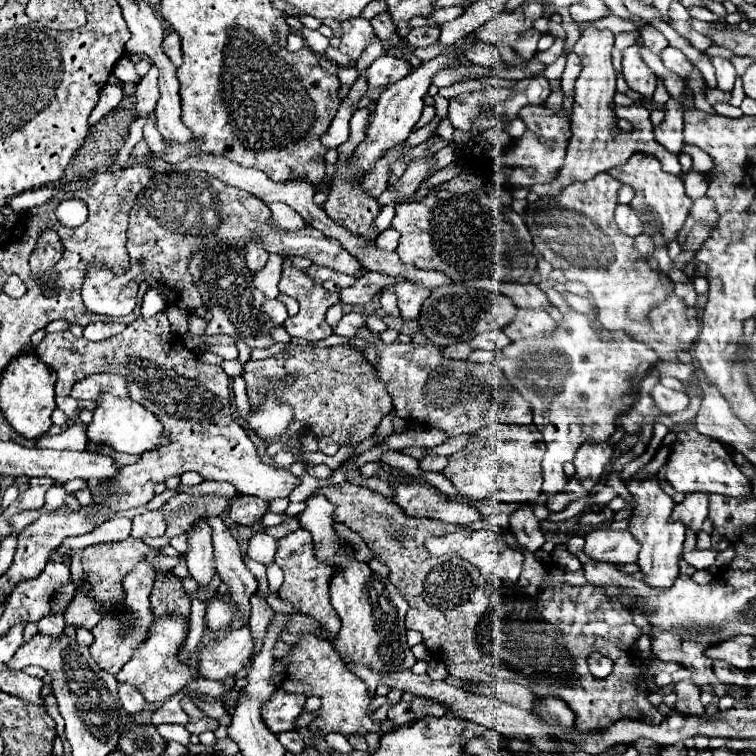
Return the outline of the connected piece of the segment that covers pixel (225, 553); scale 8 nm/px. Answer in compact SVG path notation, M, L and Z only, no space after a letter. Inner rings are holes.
M209 517L207 523L213 531L213 555L215 555L217 573L223 579L223 583L227 583L233 601L239 605L241 625L247 625L249 609L251 609L249 597L257 591L257 581L251 575L251 571L245 567L241 553L239 553L239 545L231 537L223 519Z

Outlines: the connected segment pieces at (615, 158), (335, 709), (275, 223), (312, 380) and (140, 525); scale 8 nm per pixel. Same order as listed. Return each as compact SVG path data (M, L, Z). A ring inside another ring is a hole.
M585 29L579 37L579 41L575 43L573 51L579 55L581 59L581 75L575 83L575 101L573 101L573 113L571 113L571 139L567 143L565 149L565 165L561 167L561 171L557 173L557 177L551 183L543 183L543 185L533 185L531 189L539 195L539 197L553 197L557 195L565 185L577 181L587 181L597 173L609 171L611 167L621 165L625 159L631 157L633 151L643 149L643 153L655 155L661 163L663 169L683 177L685 173L679 167L677 155L669 153L665 147L661 147L655 137L653 137L653 125L647 123L647 129L641 131L621 131L615 123L615 103L613 103L613 95L615 95L615 69L611 65L611 49L613 49L613 33L611 31L597 31L597 29Z
M305 635L297 647L293 647L291 655L285 659L279 659L275 667L275 683L277 687L289 691L289 693L303 693L303 695L317 695L321 697L321 713L319 717L309 725L309 729L315 735L327 735L327 733L341 733L345 737L349 735L367 735L375 731L393 731L395 723L385 719L381 725L373 721L373 713L369 711L369 691L367 685L353 675L335 647L331 643L325 643L323 639L313 639L313 635Z
M271 203L271 219L269 219L269 227L271 229L301 229L305 225L305 221L301 219L301 215L297 215L297 211L293 211L291 207L285 207L283 203Z
M287 343L287 347L269 359L263 361L247 361L245 363L245 375L247 381L247 395L249 399L255 399L263 387L253 387L257 383L263 383L263 379L273 387L275 395L289 403L295 411L295 419L305 425L305 429L317 433L317 437L329 435L335 443L345 445L349 439L363 441L367 435L374 433L377 425L391 411L391 397L385 391L385 385L377 379L377 371L373 365L361 355L361 351L353 347L299 347ZM319 363L325 363L319 369ZM295 375L293 385L285 385L283 377ZM319 423L325 429L319 429Z
M155 509L155 511L147 511L143 515L133 517L133 529L131 535L141 539L143 535L149 537L161 537L165 533L165 519L163 519L163 511Z

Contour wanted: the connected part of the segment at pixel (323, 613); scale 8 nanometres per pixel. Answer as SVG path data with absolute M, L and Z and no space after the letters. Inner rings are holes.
M300 528L299 531L283 537L279 541L279 549L275 553L275 563L285 573L285 581L279 589L279 597L287 599L295 607L299 607L301 613L323 623L323 627L327 631L337 633L339 631L339 615L333 611L333 607L329 603L329 567L325 567L325 563L317 563L317 559L313 559L311 534Z

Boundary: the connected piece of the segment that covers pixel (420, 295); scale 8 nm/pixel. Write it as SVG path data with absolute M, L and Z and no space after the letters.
M403 281L403 283L397 283L397 297L399 297L401 317L417 319L423 301L429 297L429 291L425 291L425 287L421 287L417 283Z

